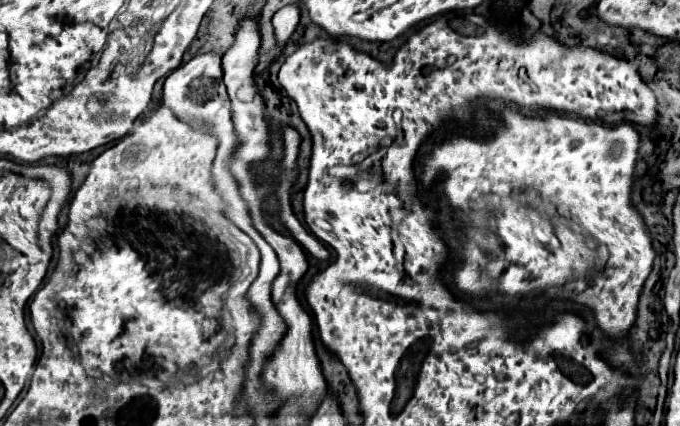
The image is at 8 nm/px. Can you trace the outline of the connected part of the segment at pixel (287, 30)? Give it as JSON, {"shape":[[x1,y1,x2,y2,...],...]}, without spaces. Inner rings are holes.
{"shape":[[295,4,285,6,285,8,281,8,281,10,275,12,271,24,273,24,275,40,277,40,279,48,283,48,285,42,291,38,297,22,299,22,299,6,295,6]]}

